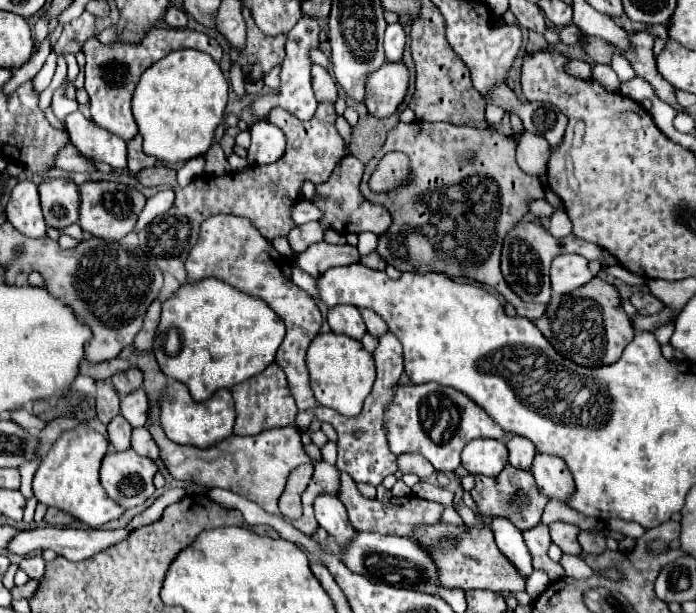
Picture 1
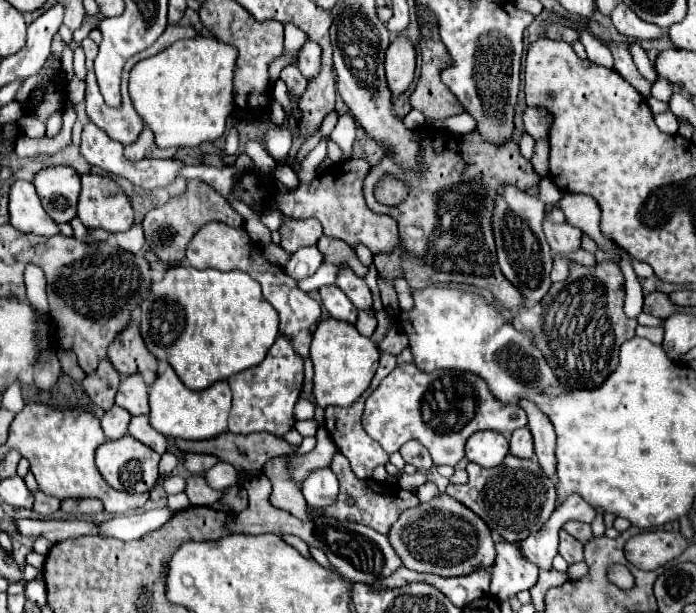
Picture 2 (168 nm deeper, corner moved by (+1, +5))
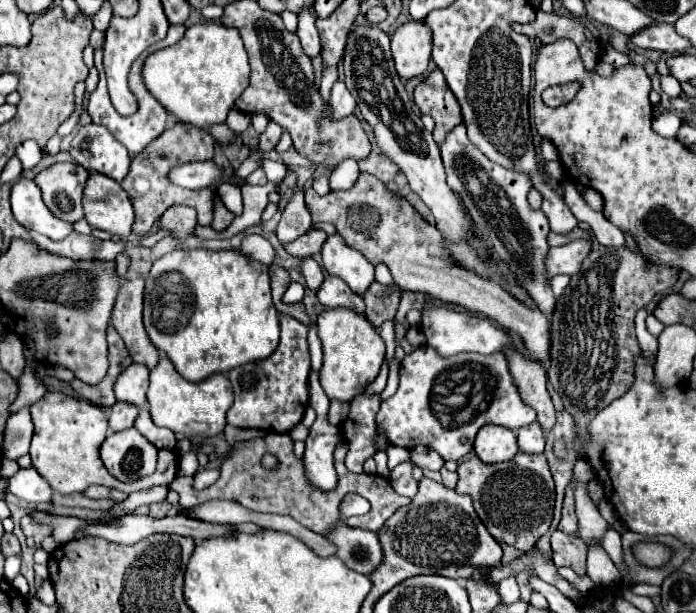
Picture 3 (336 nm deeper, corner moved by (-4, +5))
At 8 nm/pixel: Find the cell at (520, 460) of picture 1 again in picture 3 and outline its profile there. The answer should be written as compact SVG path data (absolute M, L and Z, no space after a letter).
M532 423L532 425L526 425L526 427L518 429L518 447L520 447L520 451L524 451L524 453L542 453L544 443L546 443L546 437L544 437L544 431L540 429L538 423Z

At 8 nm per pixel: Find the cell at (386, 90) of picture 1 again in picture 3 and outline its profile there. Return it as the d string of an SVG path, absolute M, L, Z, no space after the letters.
M422 21L400 25L390 37L396 71L402 79L412 79L428 69L432 55L432 31Z

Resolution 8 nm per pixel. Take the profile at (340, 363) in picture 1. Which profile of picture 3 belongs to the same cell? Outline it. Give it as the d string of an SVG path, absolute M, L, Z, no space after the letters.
M324 309L316 321L318 337L324 347L324 365L320 371L320 385L328 399L352 401L360 395L380 373L386 345L372 323L352 309Z

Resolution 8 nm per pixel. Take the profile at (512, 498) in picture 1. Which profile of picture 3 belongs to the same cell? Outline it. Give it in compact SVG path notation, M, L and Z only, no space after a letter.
M516 453L512 461L486 465L478 457L462 461L456 469L458 493L468 493L488 533L506 545L520 551L530 551L538 539L548 531L554 509L554 481L544 455Z

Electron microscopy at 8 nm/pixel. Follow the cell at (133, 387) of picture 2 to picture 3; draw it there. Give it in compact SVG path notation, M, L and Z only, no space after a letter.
M132 363L116 379L114 385L116 401L126 401L142 407L146 403L146 389L148 389L148 367Z

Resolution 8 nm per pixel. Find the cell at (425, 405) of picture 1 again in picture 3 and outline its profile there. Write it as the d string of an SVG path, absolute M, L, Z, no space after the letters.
M430 345L416 347L410 355L404 357L400 363L400 385L398 391L382 401L376 423L386 433L388 441L392 445L412 449L416 445L428 445L434 451L442 455L444 461L458 461L466 457L472 451L474 437L480 427L484 425L502 425L506 429L518 431L524 425L530 425L536 421L536 411L528 405L524 405L516 383L512 381L512 375L508 371L508 361L502 353L492 355L480 355L480 353L458 353L452 357L440 357L436 349L430 349Z

